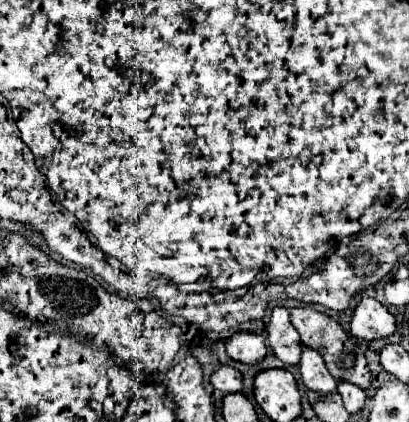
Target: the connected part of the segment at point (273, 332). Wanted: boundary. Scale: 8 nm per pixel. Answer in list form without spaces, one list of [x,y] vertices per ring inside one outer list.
[[[284,306],[272,308],[272,316],[270,316],[266,332],[268,332],[268,344],[272,352],[276,354],[276,358],[280,358],[286,364],[298,364],[302,342]]]

